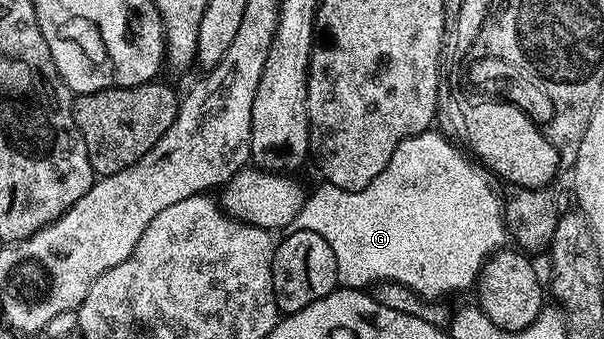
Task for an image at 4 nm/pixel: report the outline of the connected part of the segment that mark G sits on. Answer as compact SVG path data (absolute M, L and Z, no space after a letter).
M438 131L404 139L396 151L392 151L388 167L384 167L368 187L350 193L322 183L311 197L309 194L303 200L289 228L307 229L323 237L328 247L332 247L332 255L336 255L338 285L347 289L365 290L381 282L394 282L422 299L444 299L440 297L473 290L486 258L507 244L508 221L504 216L503 198L498 198L497 191L490 186L491 178L457 147L451 138Z

